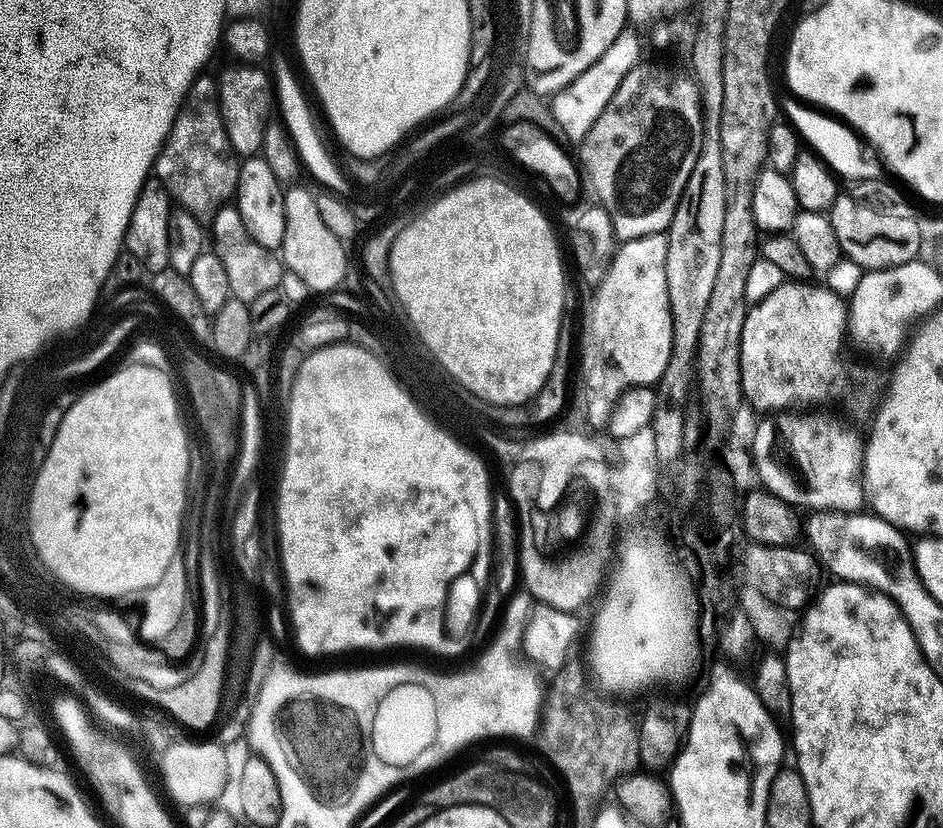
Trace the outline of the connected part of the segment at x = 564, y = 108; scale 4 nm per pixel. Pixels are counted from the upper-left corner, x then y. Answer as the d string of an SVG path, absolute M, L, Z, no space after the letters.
M625 26L618 34L618 38L614 38L614 42L606 50L606 54L602 54L602 58L598 58L598 62L594 62L589 68L582 70L582 74L578 74L578 78L574 78L574 82L570 82L570 86L558 90L550 97L554 122L558 126L562 126L565 141L579 142L586 138L590 126L594 126L594 122L598 122L598 114L602 114L602 110L606 110L610 98L614 98L618 86L622 86L622 80L626 78L626 74L630 74L630 70L641 63L640 36L635 31L639 32L635 27Z

